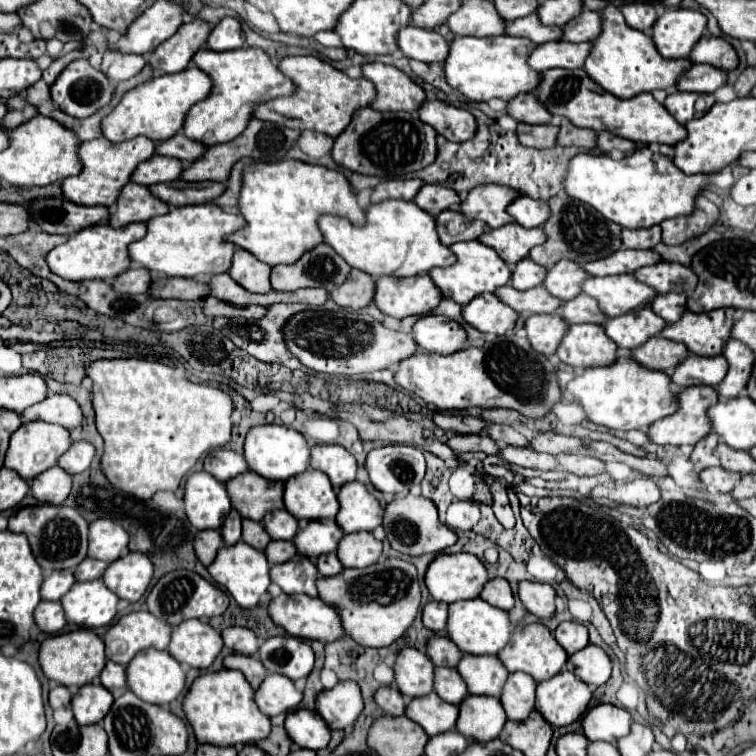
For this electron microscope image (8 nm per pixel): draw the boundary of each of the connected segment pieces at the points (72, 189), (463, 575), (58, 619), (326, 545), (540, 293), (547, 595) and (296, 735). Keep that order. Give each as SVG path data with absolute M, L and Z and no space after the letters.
M105 137L85 141L79 147L83 171L77 177L67 177L63 181L63 193L73 203L91 205L91 207L93 205L113 207L121 189L131 181L131 175L137 169L137 165L147 161L153 153L155 153L155 143L147 137L137 137L137 139L131 139L131 141L123 141L123 143L111 143Z
M441 553L425 573L425 585L435 601L455 603L475 599L487 581L485 565L469 553Z
M41 601L37 605L37 611L33 613L35 625L43 631L43 633L57 633L65 627L65 615L63 615L63 607L57 601Z
M335 519L301 521L299 531L293 537L293 545L299 555L305 555L307 559L317 559L319 555L335 551L341 537L343 531L335 523Z
M505 285L499 287L495 295L517 313L555 313L563 305L563 301L553 297L545 287L517 291L511 285Z
M521 581L519 599L529 613L533 613L541 619L547 619L555 613L555 589L547 583Z
M295 709L287 713L285 729L293 743L313 751L325 749L331 739L331 731L327 723L321 719L321 715L317 715L317 711L309 711L309 709Z

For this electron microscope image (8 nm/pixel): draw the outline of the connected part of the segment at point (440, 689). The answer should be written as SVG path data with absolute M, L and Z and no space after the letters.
M435 667L433 677L433 691L447 703L459 705L467 695L463 679L457 675L457 669L451 667Z

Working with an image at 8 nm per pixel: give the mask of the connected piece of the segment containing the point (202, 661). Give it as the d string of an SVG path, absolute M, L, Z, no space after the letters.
M189 619L173 627L167 651L181 665L207 669L219 655L221 647L221 635L215 629L197 619Z

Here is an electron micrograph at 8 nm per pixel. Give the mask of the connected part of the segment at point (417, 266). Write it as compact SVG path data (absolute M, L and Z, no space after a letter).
M383 201L375 203L367 209L367 223L365 227L353 227L347 219L341 217L327 217L323 215L319 219L319 227L325 235L325 243L331 245L353 269L369 273L373 279L379 279L383 275L389 277L413 277L421 273L429 273L433 267L449 267L457 259L453 251L439 241L437 229L435 229L435 217L431 217L427 211L417 207L413 201Z

